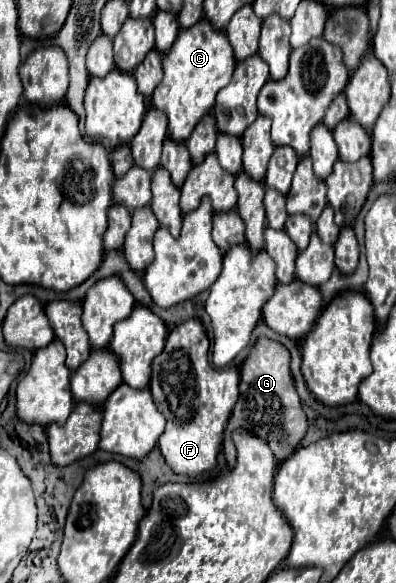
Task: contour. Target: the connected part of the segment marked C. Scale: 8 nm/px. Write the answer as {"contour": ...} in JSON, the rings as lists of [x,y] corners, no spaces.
{"contour":[[[200,20],[192,28],[180,30],[178,40],[172,44],[170,52],[162,58],[164,78],[152,94],[152,104],[166,112],[170,138],[182,142],[194,130],[194,124],[212,110],[216,94],[230,82],[236,58],[222,30],[216,30],[208,20]]]}

